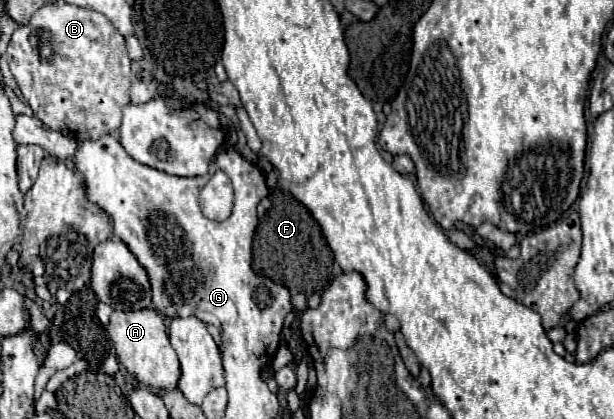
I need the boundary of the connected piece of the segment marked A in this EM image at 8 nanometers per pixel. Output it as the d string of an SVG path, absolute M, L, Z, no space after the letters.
M147 308L141 312L113 312L111 322L107 326L107 334L117 350L117 360L127 368L127 372L147 388L163 388L163 390L175 390L181 368L177 360L177 352L169 344L169 336L165 330L163 318Z

